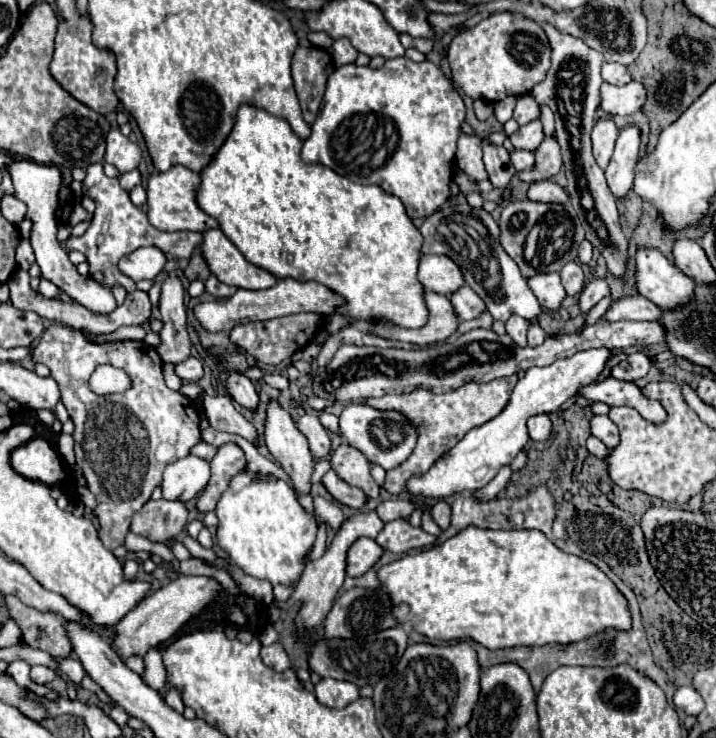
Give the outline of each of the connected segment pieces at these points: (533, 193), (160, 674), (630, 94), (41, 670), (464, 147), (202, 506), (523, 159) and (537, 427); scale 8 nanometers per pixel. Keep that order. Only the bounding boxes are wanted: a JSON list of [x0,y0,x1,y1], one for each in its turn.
[[528,181,568,203],[142,649,166,693],[600,81,646,115],[30,665,56,685],[456,135,488,181],[196,443,246,511],[510,151,534,171],[528,413,552,441]]

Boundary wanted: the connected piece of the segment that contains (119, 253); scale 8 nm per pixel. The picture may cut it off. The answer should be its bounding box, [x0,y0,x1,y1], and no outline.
[66,163,202,293]

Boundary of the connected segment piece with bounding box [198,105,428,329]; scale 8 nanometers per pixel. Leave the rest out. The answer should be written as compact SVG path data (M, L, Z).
M242 105L238 115L236 115L236 125L230 133L230 137L226 139L226 143L220 147L220 151L214 155L212 163L200 173L202 183L198 189L198 205L212 215L214 219L218 219L220 229L224 231L224 235L242 251L242 255L270 271L274 277L284 279L284 277L292 277L298 281L316 281L322 283L324 287L330 287L332 291L338 291L338 295L342 295L342 299L346 299L346 303L342 303L342 307L338 307L336 313L350 317L352 321L368 321L368 323L394 323L398 327L406 327L406 329L418 329L426 325L428 319L428 311L426 311L426 301L424 301L424 287L418 281L418 263L422 257L422 233L418 231L418 227L414 227L412 219L406 215L406 209L402 207L402 201L396 195L390 195L386 191L382 191L382 187L378 185L358 185L352 183L346 177L340 177L338 173L334 173L332 169L324 167L324 165L306 165L300 159L300 149L302 149L302 141L298 139L298 135L290 129L290 125L284 119L278 119L274 115L270 115L264 109L252 107L252 105Z

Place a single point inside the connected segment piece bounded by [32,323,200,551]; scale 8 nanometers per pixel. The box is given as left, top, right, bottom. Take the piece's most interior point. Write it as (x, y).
(123, 442)

